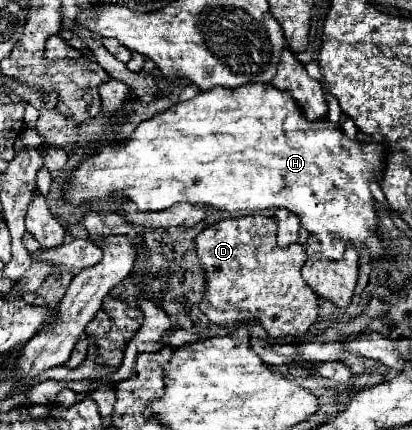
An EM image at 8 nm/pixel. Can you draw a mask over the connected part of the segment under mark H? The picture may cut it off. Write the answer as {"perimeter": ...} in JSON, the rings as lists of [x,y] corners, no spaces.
{"perimeter":[[[248,84],[248,86],[240,86],[240,88],[224,88],[224,86],[214,86],[210,90],[200,92],[196,98],[186,100],[182,104],[172,106],[170,110],[164,110],[160,114],[154,114],[150,120],[144,120],[124,142],[120,144],[104,144],[104,148],[94,154],[88,156],[86,160],[82,160],[72,176],[68,178],[68,184],[64,186],[64,198],[72,204],[72,206],[86,206],[94,200],[114,200],[116,196],[128,198],[134,204],[138,204],[140,212],[158,212],[158,210],[166,210],[178,202],[188,202],[188,204],[206,204],[212,208],[218,208],[222,212],[228,212],[228,216],[242,216],[242,214],[256,214],[260,210],[266,208],[286,208],[290,212],[294,212],[300,218],[302,228],[306,228],[312,236],[316,236],[320,240],[322,246],[322,254],[328,256],[330,260],[340,260],[346,246],[354,244],[354,246],[366,246],[368,252],[378,258],[384,250],[382,240],[376,236],[376,224],[378,224],[378,216],[374,212],[374,200],[370,194],[370,180],[376,178],[380,180],[382,174],[382,166],[384,166],[384,158],[388,152],[384,152],[384,144],[360,144],[356,140],[350,140],[340,128],[336,128],[332,122],[328,120],[320,120],[320,122],[308,122],[304,118],[304,114],[300,112],[300,108],[296,106],[296,102],[292,100],[290,92],[278,90],[272,84]]]}

